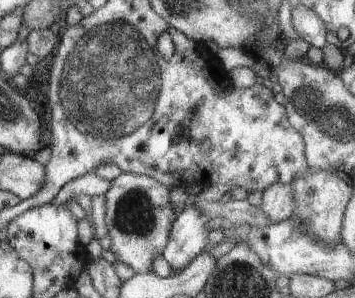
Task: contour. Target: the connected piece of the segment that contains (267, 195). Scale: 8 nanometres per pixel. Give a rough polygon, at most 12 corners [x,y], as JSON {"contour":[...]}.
{"contour":[[289,184],[262,191],[259,207],[271,224],[291,217]]}

